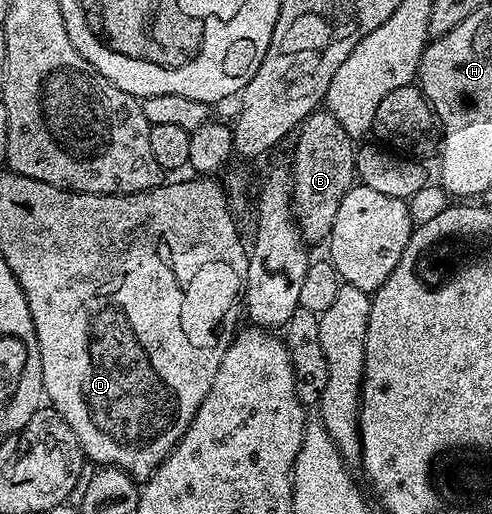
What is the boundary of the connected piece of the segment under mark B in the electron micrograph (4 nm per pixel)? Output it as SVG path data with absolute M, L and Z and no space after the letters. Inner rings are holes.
M328 110L312 112L301 125L295 139L297 139L297 145L293 148L293 164L291 163L293 215L301 230L301 235L305 237L306 241L324 241L335 222L335 214L339 211L339 202L343 202L343 198L355 183L357 175L355 140L354 137L347 134L347 130L343 130L343 126L339 126L339 118L335 118L335 114L331 114Z

